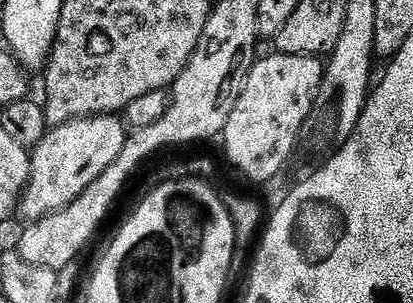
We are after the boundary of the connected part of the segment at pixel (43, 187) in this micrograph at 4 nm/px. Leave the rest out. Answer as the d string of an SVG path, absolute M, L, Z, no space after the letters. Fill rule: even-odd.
M115 116L75 118L60 126L48 129L47 135L30 151L31 175L17 207L17 214L27 218L28 223L40 222L56 210L64 210L117 156L125 144L128 131Z

